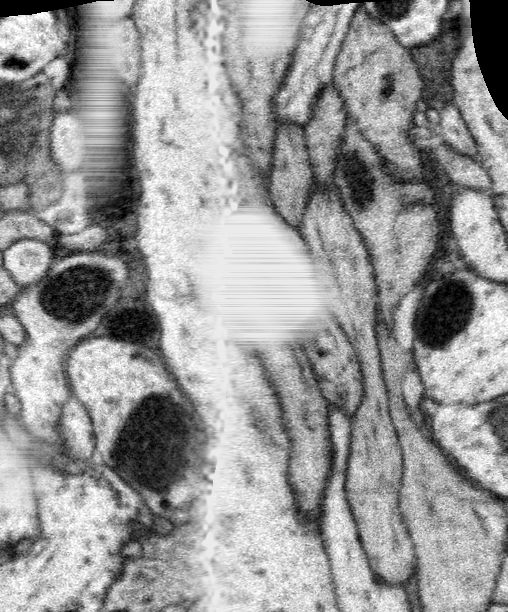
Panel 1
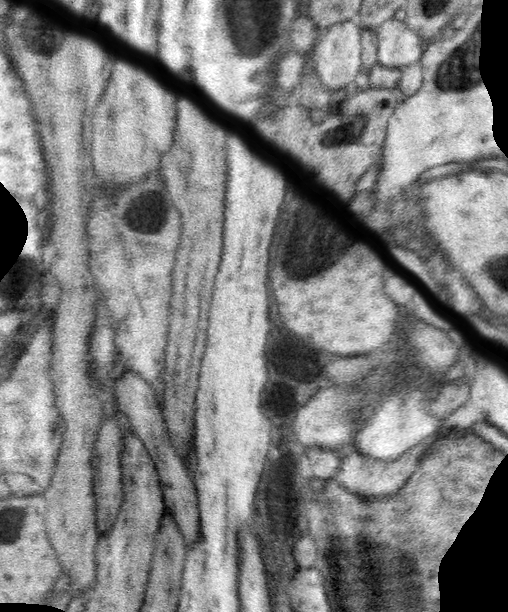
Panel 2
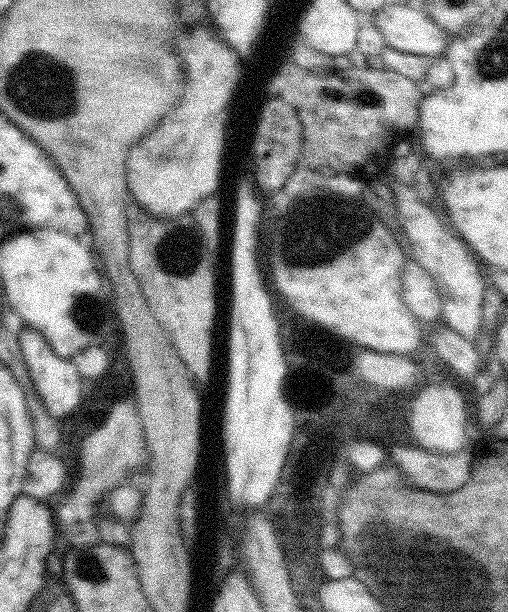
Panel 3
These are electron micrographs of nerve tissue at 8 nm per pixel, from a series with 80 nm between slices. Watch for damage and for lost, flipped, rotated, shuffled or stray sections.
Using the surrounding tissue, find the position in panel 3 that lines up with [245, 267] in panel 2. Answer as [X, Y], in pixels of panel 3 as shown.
[240, 283]

